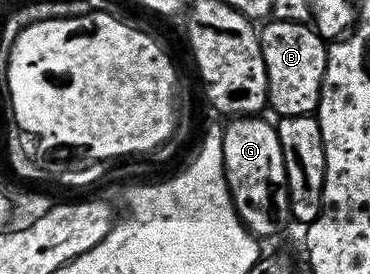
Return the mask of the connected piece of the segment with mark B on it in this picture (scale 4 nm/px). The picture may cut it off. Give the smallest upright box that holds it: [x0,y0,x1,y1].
[258,19,329,116]

